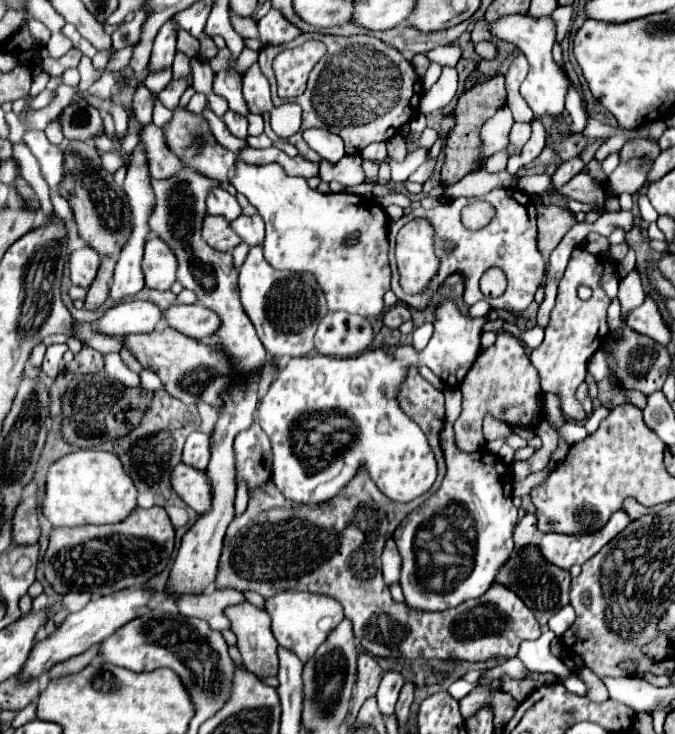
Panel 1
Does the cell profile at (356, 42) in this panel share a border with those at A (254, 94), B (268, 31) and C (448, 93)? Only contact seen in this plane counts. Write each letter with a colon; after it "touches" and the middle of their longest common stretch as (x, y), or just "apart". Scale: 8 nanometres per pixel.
A: touches (263, 74)
B: touches (275, 44)
C: touches (419, 100)

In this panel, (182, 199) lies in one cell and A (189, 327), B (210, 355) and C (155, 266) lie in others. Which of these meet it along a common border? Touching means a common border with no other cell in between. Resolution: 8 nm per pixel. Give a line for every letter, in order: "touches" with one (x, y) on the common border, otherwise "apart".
A: touches (215, 313)
B: touches (230, 370)
C: touches (172, 250)

